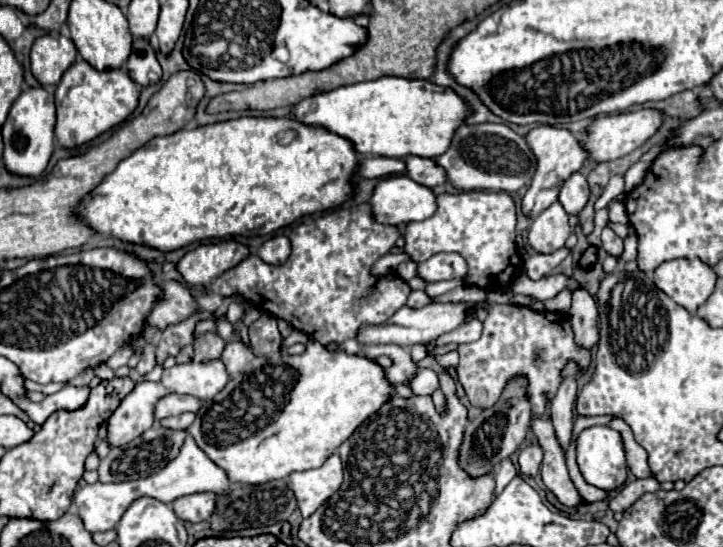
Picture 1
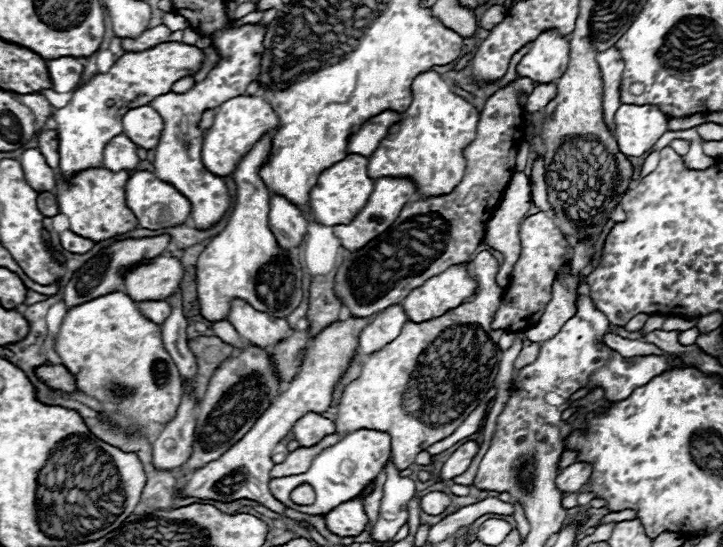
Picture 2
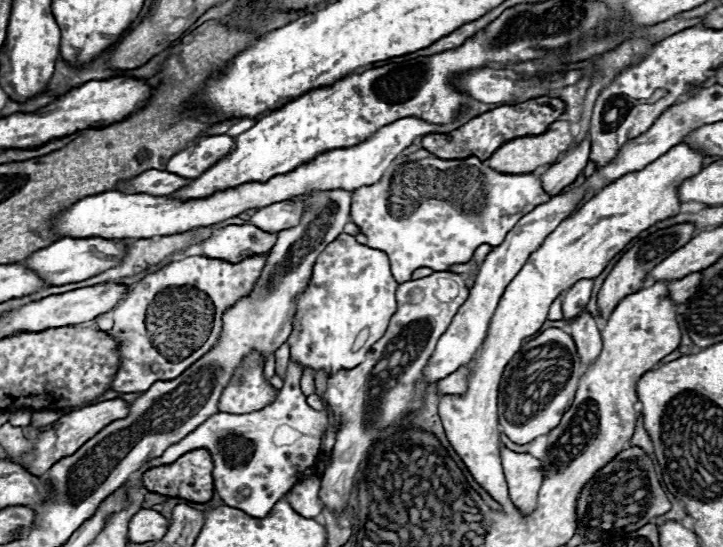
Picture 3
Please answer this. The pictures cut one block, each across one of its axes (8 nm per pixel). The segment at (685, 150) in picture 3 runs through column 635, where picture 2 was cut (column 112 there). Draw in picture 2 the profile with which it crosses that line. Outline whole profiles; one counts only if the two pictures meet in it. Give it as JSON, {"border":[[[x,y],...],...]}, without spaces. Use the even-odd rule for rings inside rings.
{"border":[[[90,168],[76,174],[68,184],[60,174],[56,174],[58,208],[70,220],[70,230],[92,242],[102,242],[120,234],[126,234],[138,226],[136,216],[126,206],[126,182],[130,174],[126,170],[110,172],[106,168]]]}

